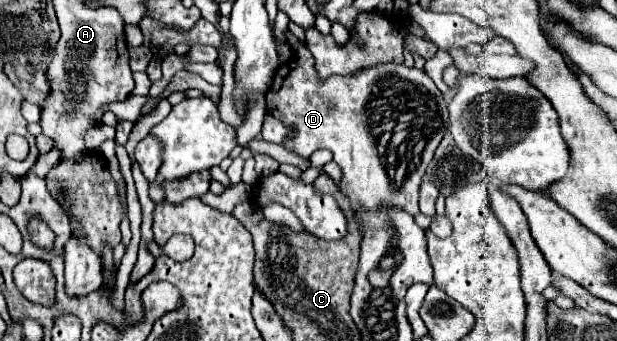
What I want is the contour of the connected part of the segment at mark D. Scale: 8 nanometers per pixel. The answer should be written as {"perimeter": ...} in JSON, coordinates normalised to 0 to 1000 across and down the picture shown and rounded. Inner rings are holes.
{"perimeter":[[[472,88],[462,94],[468,135],[475,141],[472,182],[452,194],[442,246],[433,270],[433,323],[472,375],[468,405],[459,416],[459,434],[501,463],[514,434],[533,434],[540,469],[556,499],[556,534],[549,551],[566,575],[569,610],[611,610],[611,604],[653,604],[669,633],[679,628],[679,551],[682,522],[702,469],[702,452],[728,381],[728,317],[721,282],[705,252],[689,205],[673,194],[660,199],[653,182],[624,182],[601,199],[585,199],[566,223],[533,223],[517,229],[511,205],[511,170],[498,141],[498,123],[488,123]]]}

